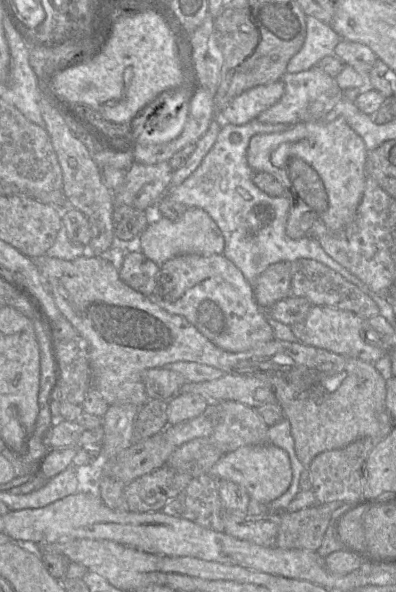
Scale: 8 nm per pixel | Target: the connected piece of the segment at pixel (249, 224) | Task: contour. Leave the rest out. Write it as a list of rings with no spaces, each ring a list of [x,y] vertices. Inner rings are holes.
[[[258,118],[242,125],[223,123],[213,147],[198,168],[183,183],[168,189],[165,195],[186,208],[200,208],[212,218],[225,240],[223,255],[242,272],[252,288],[258,276],[274,263],[313,259],[342,275],[365,294],[370,294],[368,285],[330,257],[316,238],[290,238],[286,234],[288,199],[284,196],[271,197],[253,182],[255,172],[249,166],[246,156],[251,137],[288,128],[288,124],[266,123]]]

